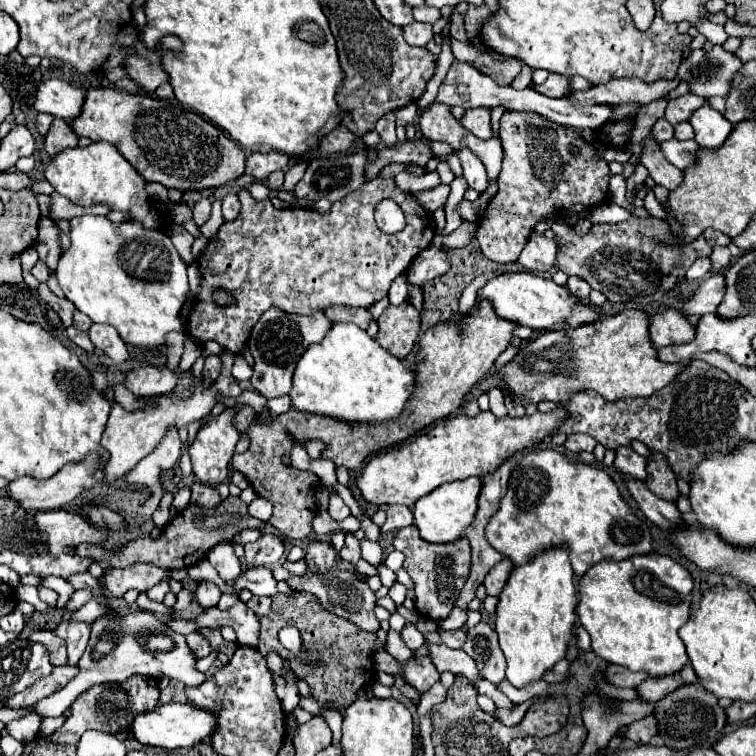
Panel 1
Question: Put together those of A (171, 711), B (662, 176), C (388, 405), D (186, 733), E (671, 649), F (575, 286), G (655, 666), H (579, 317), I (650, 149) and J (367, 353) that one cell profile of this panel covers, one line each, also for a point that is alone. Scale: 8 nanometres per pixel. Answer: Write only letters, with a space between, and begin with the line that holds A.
A D
B I
C J
E G
F
H

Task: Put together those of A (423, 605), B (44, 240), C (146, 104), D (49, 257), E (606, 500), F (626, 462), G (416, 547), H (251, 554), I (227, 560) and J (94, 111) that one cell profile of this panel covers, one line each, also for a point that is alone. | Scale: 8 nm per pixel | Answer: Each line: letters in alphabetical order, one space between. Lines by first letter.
A G
B D
C J
E
F
H
I

